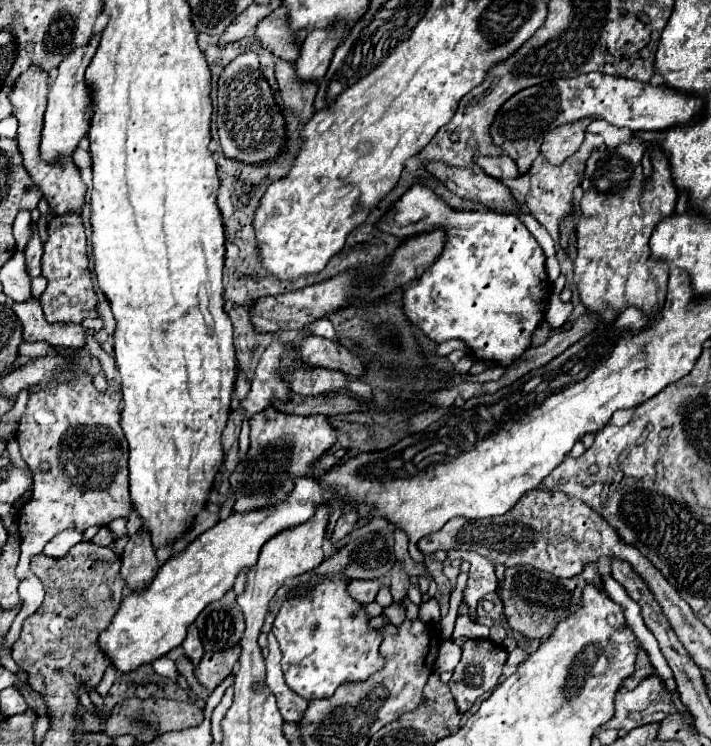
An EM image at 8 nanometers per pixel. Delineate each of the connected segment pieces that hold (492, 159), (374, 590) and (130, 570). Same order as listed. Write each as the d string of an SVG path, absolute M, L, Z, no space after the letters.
M504 154L502 156L476 156L474 160L492 178L504 180L504 178L518 178L520 176L512 158L508 158Z
M350 580L350 584L348 584L348 592L362 606L374 602L380 588L382 588L380 580Z
M138 530L130 536L122 554L122 574L128 582L128 588L144 588L152 580L152 576L156 576L158 568L160 564L150 542L150 534L146 530Z

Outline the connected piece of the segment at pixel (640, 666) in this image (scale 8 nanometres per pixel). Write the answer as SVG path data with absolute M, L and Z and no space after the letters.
M640 650L640 652L638 652L638 660L636 660L636 672L634 672L630 678L624 680L624 688L626 688L626 690L632 690L632 688L636 688L638 682L642 682L644 678L648 678L648 676L652 676L652 674L654 674L654 666L650 664L648 654L646 654L644 650Z

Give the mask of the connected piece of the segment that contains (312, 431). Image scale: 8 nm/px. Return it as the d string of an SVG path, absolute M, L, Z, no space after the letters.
M266 408L250 418L250 450L230 474L230 496L234 498L232 514L262 510L286 502L298 478L312 476L312 466L334 444L336 430L326 416L292 416Z

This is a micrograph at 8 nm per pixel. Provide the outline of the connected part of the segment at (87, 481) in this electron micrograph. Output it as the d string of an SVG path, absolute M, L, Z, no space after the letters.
M76 372L68 382L40 388L30 394L16 440L20 444L22 460L32 470L36 470L42 460L50 462L52 470L48 470L48 474L36 470L32 500L20 508L16 518L22 540L16 578L20 580L18 594L24 604L4 636L4 648L16 644L22 622L34 614L44 600L44 586L30 572L30 558L40 554L46 542L62 530L84 532L90 526L106 526L110 520L126 518L132 512L128 492L128 442L120 430L120 402L120 384L110 380L106 392L98 392L88 372Z

